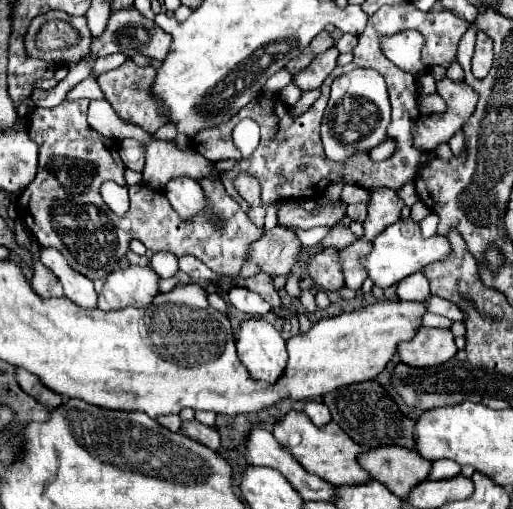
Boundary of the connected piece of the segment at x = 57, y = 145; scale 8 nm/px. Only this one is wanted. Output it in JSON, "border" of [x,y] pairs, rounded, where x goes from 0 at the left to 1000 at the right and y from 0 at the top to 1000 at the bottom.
{"border":[[[123,198],[119,206],[103,210],[103,214],[64,214],[64,222],[57,226],[57,269],[76,285],[76,340],[72,348],[49,367],[49,375],[37,383],[37,411],[41,411],[41,426],[49,434],[49,442],[64,454],[68,470],[76,477],[84,477],[84,485],[107,485],[115,489],[135,521],[146,532],[158,532],[166,544],[185,548],[185,544],[201,544],[216,532],[228,528],[232,509],[251,493],[251,473],[255,470],[271,470],[275,477],[283,477],[287,489],[294,489],[298,497],[306,493],[333,493],[345,505],[357,501],[380,501],[388,513],[396,513],[411,532],[439,540],[439,544],[462,544],[470,532],[470,521],[481,509],[485,485],[509,466],[513,446],[497,446],[489,438],[489,430],[474,418],[474,411],[439,379],[435,360],[423,348],[396,348],[388,352],[388,363],[400,379],[400,391],[407,399],[411,418],[431,434],[431,446],[411,438],[411,422],[407,418],[388,418],[372,430],[353,430],[341,411],[333,407],[333,399],[326,395],[318,375],[302,375],[287,363],[259,363],[248,367],[251,371],[251,391],[255,391],[255,407],[248,415],[248,422],[228,426],[197,391],[193,383],[193,367],[201,356],[224,356],[232,363],[244,363],[244,328],[240,316],[232,312],[228,289],[220,289],[201,265],[193,265],[189,257],[181,257],[170,242],[170,206],[173,202],[131,202]]]}

